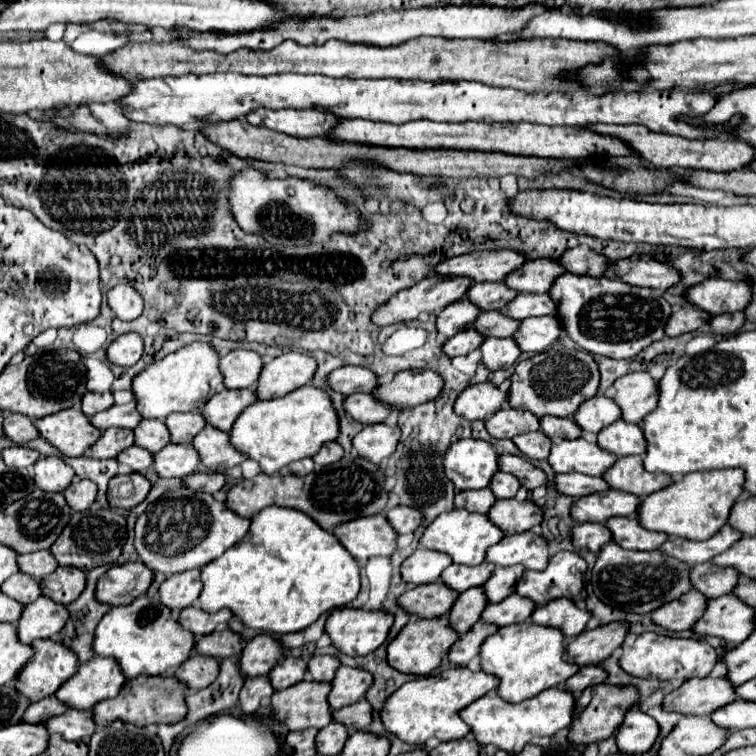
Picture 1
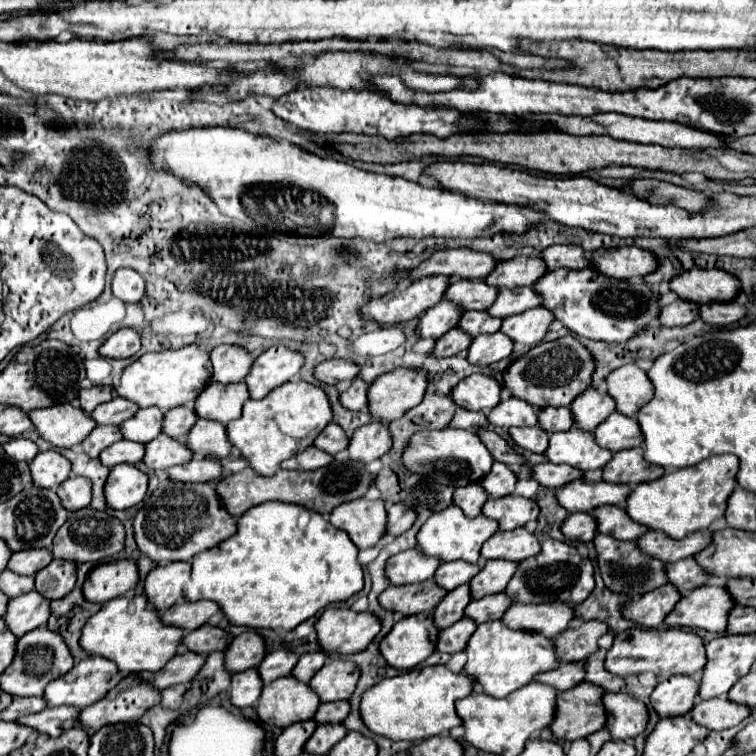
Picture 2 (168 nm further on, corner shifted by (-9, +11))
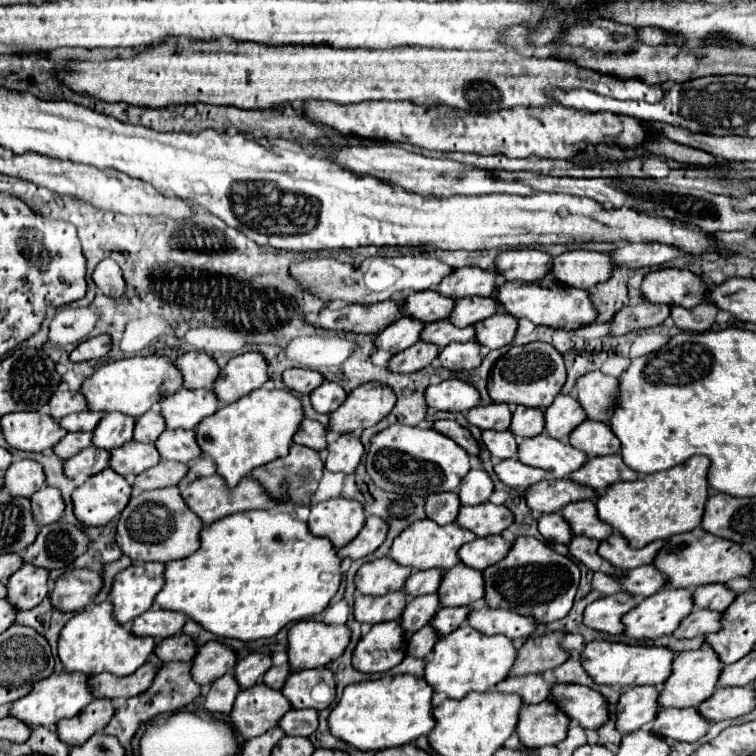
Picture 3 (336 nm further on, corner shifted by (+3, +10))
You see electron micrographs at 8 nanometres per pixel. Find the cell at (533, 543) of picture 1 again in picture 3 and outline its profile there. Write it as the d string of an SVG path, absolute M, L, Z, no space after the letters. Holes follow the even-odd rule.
M484 536L464 544L458 550L458 556L460 556L460 562L466 564L468 568L484 570L500 562L500 558L508 554L508 550L510 550L510 542L506 542L502 536Z

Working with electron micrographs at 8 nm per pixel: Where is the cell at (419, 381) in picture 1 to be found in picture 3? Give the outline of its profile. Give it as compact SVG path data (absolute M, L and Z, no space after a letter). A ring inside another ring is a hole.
M380 382L362 384L346 396L340 408L328 414L330 416L328 432L348 434L370 428L378 424L382 418L386 418L394 404L396 396L386 384Z

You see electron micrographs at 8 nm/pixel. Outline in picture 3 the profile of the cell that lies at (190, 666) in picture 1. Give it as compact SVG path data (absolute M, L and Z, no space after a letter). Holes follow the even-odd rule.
M152 664L140 666L134 674L130 676L114 676L114 674L98 674L88 678L88 686L92 690L94 698L108 698L108 700L122 700L122 698L132 698L136 694L142 694L148 690L152 684L156 670Z

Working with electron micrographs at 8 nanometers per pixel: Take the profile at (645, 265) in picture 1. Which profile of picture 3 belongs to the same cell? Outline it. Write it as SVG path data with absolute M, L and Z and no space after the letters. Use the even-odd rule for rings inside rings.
M572 250L552 260L552 278L560 286L572 286L590 290L598 282L604 282L612 274L612 262L602 252Z

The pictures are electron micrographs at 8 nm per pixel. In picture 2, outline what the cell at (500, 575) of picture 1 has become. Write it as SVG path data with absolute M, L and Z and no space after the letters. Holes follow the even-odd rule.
M486 561L484 569L470 581L472 599L502 593L504 585L512 579L512 573L516 573L516 563L512 561Z

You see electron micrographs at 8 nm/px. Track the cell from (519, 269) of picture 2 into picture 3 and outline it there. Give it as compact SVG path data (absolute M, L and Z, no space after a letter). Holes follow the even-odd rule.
M458 268L452 270L452 274L448 274L448 278L444 278L444 282L440 282L440 286L436 286L436 292L448 296L448 298L466 298L466 296L492 296L496 292L496 282L498 274L496 270L480 270L480 268Z

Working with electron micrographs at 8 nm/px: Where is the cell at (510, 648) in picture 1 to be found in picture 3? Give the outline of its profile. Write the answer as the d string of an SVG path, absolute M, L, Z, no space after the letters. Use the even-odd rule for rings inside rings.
M468 624L460 626L448 636L438 638L432 658L424 668L424 680L434 692L444 692L448 698L464 698L468 692L486 692L504 680L516 660L516 648L506 636L484 636Z

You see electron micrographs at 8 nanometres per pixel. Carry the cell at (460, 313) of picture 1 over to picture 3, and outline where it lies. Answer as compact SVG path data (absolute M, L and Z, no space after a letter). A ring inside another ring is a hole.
M400 318L396 322L392 322L390 326L386 326L376 338L374 338L374 346L378 350L386 350L386 352L402 352L408 346L416 344L420 340L420 332L422 332L424 324L420 324L414 318Z

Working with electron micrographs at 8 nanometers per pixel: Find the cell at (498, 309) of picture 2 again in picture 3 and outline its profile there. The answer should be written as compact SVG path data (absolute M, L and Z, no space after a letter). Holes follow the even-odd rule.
M476 296L476 298L460 298L456 300L454 308L452 308L452 314L448 316L448 320L458 326L458 328L464 328L464 326L470 326L470 324L476 324L492 314L498 312L498 302L494 298L482 298L482 296Z

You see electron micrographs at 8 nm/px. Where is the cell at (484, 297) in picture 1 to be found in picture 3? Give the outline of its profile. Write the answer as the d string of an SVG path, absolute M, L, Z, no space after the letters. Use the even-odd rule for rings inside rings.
M424 290L420 294L408 294L404 298L400 306L400 316L410 316L428 324L428 322L448 318L452 306L454 306L452 298L444 298L436 290Z

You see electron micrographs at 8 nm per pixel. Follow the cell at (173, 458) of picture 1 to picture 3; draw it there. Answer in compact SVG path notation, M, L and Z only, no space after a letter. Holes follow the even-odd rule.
M130 440L124 446L110 450L108 468L128 478L156 466L158 462L160 462L160 454L154 448L154 444L142 444L142 442Z

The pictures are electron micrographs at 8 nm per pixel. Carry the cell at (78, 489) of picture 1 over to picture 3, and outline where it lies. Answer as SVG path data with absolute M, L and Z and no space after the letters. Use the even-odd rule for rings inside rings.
M44 486L30 498L32 502L32 514L36 518L38 526L46 526L56 522L64 512L64 500L56 488Z

